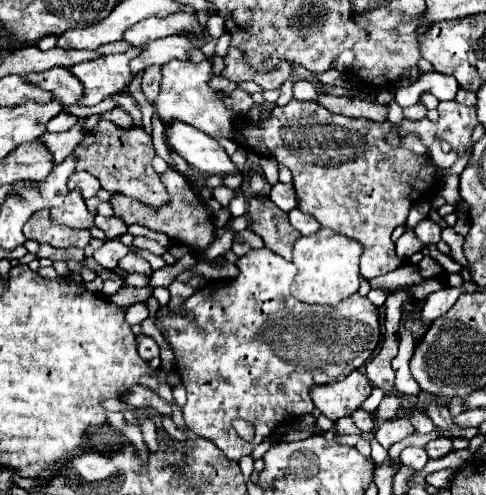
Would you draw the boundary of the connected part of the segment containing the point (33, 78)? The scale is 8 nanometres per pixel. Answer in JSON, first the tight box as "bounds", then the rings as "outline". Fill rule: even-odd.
{"bounds":[24,66,84,108],"outline":[[[58,66],[52,70],[40,72],[40,74],[28,74],[24,78],[44,90],[50,90],[54,94],[54,98],[62,100],[64,108],[78,104],[80,98],[84,96],[82,82],[76,76],[72,76],[72,72],[68,68]]]}

